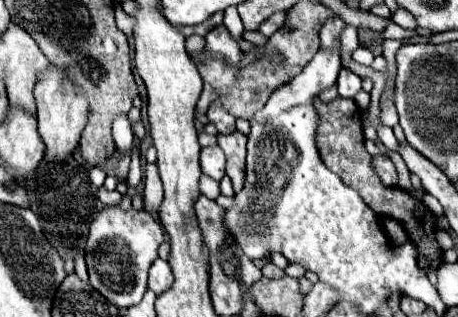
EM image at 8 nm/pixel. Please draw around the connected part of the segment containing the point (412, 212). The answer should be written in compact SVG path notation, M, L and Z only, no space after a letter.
M319 97L313 99L315 111L319 115L319 125L317 125L317 149L323 159L323 163L341 177L341 181L349 187L353 187L361 199L375 211L383 213L387 217L393 217L407 229L411 241L417 245L419 251L419 265L429 267L441 259L441 249L435 241L435 217L433 213L419 201L413 201L413 197L407 191L395 189L395 187L385 187L377 173L373 171L371 165L371 155L365 149L365 137L363 137L363 127L361 127L361 109L355 105L353 99L333 99L331 103L323 103Z

